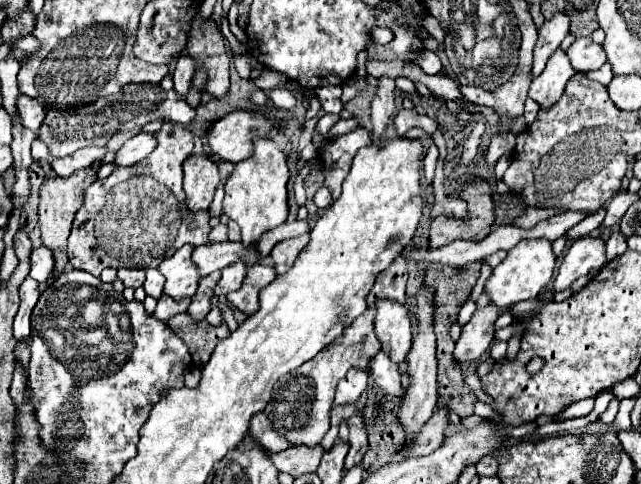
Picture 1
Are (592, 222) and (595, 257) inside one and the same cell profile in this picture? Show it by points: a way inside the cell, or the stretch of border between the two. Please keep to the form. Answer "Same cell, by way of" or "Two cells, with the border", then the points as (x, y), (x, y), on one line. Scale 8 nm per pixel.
Two cells, with the border (569, 242), (573, 242), (575, 239), (579, 239), (579, 237), (586, 237), (587, 235), (597, 233)

